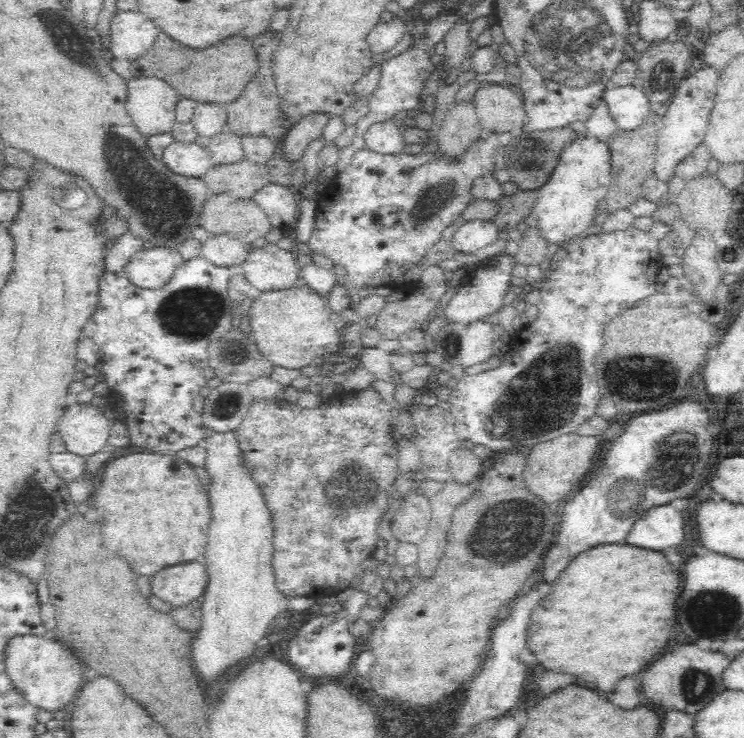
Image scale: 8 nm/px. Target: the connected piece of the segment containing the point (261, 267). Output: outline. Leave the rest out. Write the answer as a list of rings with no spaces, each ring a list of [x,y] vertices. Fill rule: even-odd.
[[[268,243],[265,247],[252,250],[240,265],[238,272],[243,272],[253,286],[255,293],[268,291],[285,291],[299,284],[302,268],[296,263],[295,250],[284,250],[278,245]]]

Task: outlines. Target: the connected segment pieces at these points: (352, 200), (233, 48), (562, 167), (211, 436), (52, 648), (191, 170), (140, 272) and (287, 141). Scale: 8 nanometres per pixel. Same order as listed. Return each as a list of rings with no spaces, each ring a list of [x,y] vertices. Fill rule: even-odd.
[[[494,133],[494,138],[488,138],[486,142],[480,142],[480,144],[473,144],[470,148],[470,152],[466,154],[466,158],[464,161],[460,161],[455,165],[450,165],[448,161],[444,158],[441,158],[436,153],[433,154],[382,154],[378,155],[370,150],[367,150],[366,147],[362,147],[360,150],[357,150],[354,154],[353,158],[349,162],[348,166],[344,171],[337,173],[332,179],[329,180],[317,193],[318,198],[317,201],[317,210],[316,210],[316,220],[314,224],[314,230],[308,242],[305,244],[307,247],[307,252],[310,255],[320,254],[320,256],[324,256],[324,258],[328,258],[328,260],[332,260],[335,266],[339,266],[340,275],[339,279],[342,280],[342,283],[346,283],[350,289],[352,289],[352,295],[354,295],[353,302],[356,302],[358,299],[362,298],[364,295],[371,294],[370,292],[374,292],[375,288],[379,285],[397,285],[400,281],[404,281],[408,276],[408,271],[415,267],[422,258],[424,258],[425,254],[429,251],[429,249],[440,239],[440,233],[450,225],[458,222],[460,220],[460,216],[462,214],[462,209],[466,208],[467,203],[470,201],[470,195],[468,195],[468,190],[470,190],[470,184],[472,184],[472,180],[476,178],[476,176],[480,176],[480,174],[490,174],[492,170],[494,170],[494,157],[495,154],[494,148],[499,148],[498,144],[496,144],[496,134]]]
[[[164,32],[156,36],[150,52],[130,62],[134,78],[160,78],[170,85],[179,98],[198,100],[198,103],[227,104],[234,102],[258,70],[258,58],[250,42],[242,36],[230,36],[212,48],[190,50],[168,38]]]
[[[587,133],[574,137],[562,146],[561,154],[549,179],[537,189],[537,201],[533,213],[545,239],[550,243],[563,244],[585,232],[594,224],[596,206],[610,188],[612,156],[604,140]]]
[[[233,431],[220,433],[209,432],[202,444],[207,450],[205,469],[210,474],[210,500],[212,500],[212,522],[208,530],[208,540],[205,546],[202,562],[207,572],[207,584],[202,596],[200,628],[195,632],[193,640],[194,662],[202,676],[214,678],[218,672],[250,657],[253,649],[262,643],[269,632],[268,624],[287,608],[288,598],[284,597],[275,587],[272,574],[272,524],[266,506],[262,504],[262,494],[258,486],[238,468],[238,441]]]
[[[22,636],[12,640],[5,653],[6,670],[9,673],[9,677],[13,680],[22,698],[37,709],[44,708],[44,710],[54,713],[54,710],[64,708],[66,704],[70,704],[76,698],[78,690],[84,684],[82,666],[78,662],[78,658],[72,652],[68,652],[66,648],[62,648],[58,642],[48,642],[48,640],[44,640],[42,637]]]
[[[176,139],[165,148],[162,162],[178,176],[192,178],[201,178],[213,167],[204,147]]]
[[[153,247],[137,252],[125,266],[129,279],[144,288],[160,288],[184,262],[178,248]]]
[[[312,110],[310,114],[297,120],[283,140],[286,157],[292,161],[300,160],[308,143],[322,138],[324,129],[332,116],[334,116],[332,112]]]

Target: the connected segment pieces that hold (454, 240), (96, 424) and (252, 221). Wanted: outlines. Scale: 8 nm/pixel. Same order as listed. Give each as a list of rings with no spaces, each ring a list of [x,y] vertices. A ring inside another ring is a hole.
[[[491,219],[462,222],[449,239],[454,250],[472,253],[498,240],[499,228]]]
[[[89,404],[67,406],[57,432],[65,442],[65,450],[83,457],[100,452],[109,442],[111,421],[98,408]]]
[[[228,192],[208,193],[197,224],[214,236],[229,233],[239,237],[244,245],[264,237],[271,228],[268,217],[252,198],[236,199]]]

